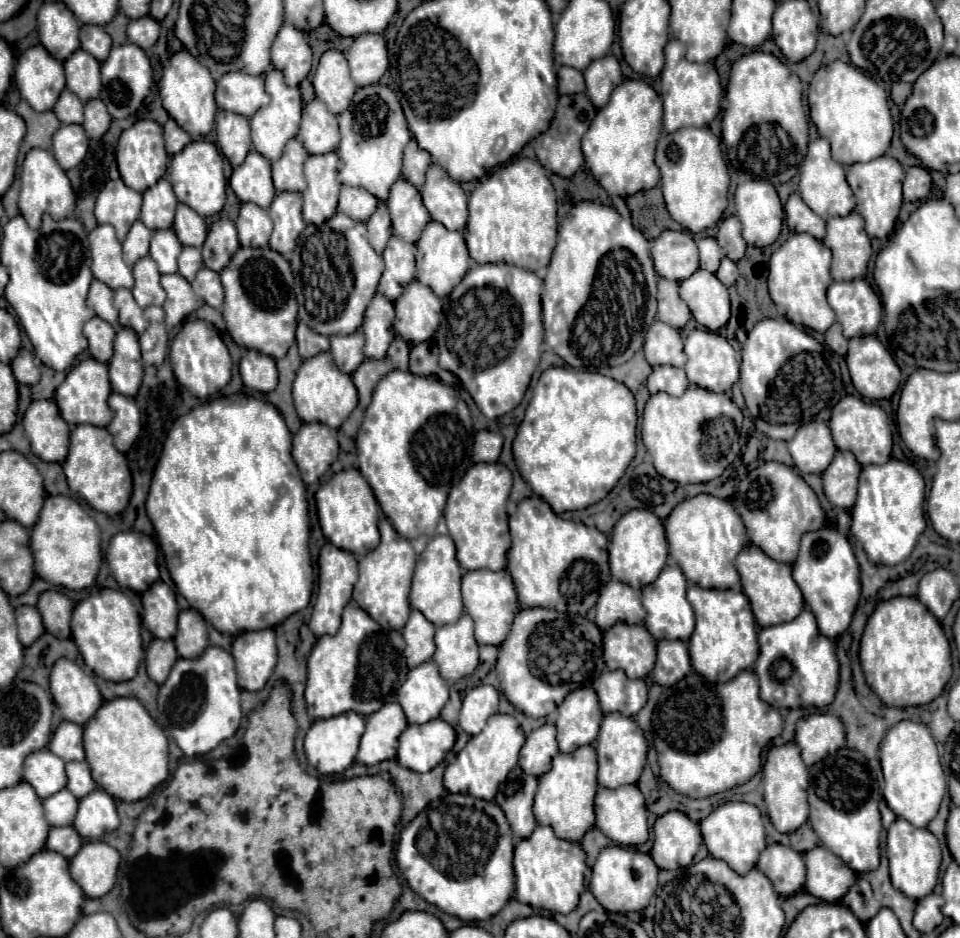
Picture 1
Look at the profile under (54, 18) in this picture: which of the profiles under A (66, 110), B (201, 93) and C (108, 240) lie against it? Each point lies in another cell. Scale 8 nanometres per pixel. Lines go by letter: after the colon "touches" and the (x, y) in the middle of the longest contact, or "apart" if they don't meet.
A: apart
B: apart
C: apart

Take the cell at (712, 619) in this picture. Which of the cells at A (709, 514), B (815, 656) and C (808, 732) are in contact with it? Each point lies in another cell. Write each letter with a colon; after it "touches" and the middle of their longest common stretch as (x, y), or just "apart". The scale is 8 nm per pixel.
A: touches (713, 588)
B: touches (758, 647)
C: apart

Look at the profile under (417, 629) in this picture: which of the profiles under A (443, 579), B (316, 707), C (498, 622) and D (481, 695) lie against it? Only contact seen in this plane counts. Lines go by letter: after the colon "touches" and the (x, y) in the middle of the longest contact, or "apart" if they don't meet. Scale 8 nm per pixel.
A: touches (424, 616)
B: touches (405, 660)
C: apart
D: apart

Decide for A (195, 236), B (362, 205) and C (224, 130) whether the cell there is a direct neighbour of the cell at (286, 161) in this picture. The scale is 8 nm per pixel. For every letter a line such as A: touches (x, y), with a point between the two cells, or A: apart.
A: apart
B: apart
C: apart

